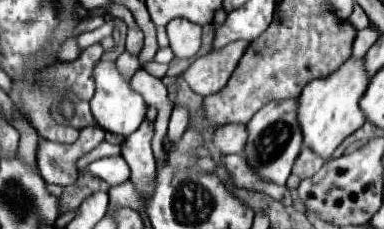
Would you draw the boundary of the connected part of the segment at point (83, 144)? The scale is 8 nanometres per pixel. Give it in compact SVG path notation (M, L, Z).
M88 125L82 129L82 137L78 137L72 145L62 145L54 141L42 139L38 145L38 169L46 183L54 185L72 185L78 179L76 161L90 153L98 143L104 141L104 129L98 125Z

